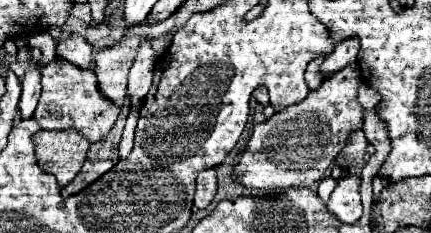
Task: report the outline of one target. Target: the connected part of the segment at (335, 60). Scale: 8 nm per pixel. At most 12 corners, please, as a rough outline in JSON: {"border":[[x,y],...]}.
{"border":[[359,38],[337,42],[323,62],[325,78],[355,62]]}

